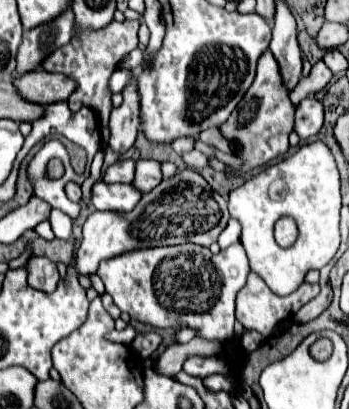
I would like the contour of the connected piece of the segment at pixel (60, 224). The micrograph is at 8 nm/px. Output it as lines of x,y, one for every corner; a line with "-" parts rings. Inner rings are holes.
53,209
47,221
51,221
51,229
53,229
55,237
59,237
59,239
71,239
71,225
73,225
73,221
71,221
69,215
65,215
59,209

